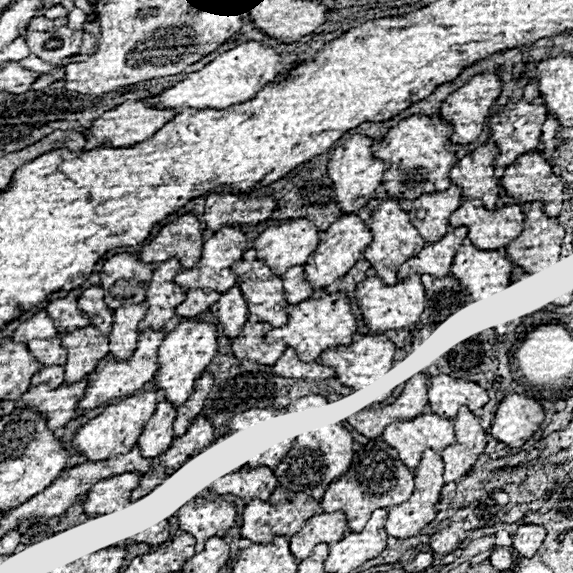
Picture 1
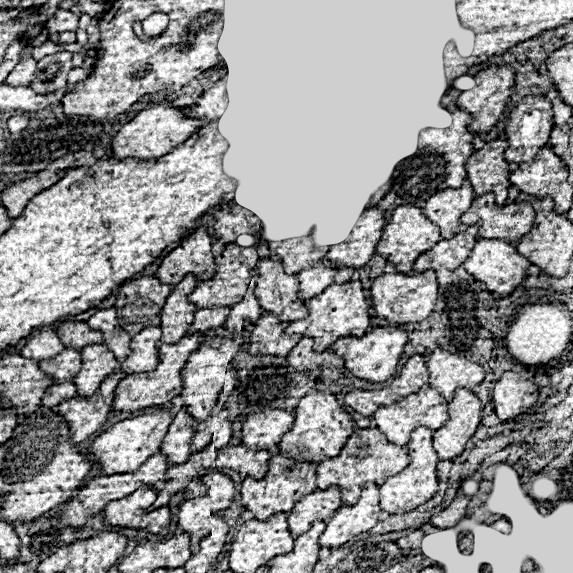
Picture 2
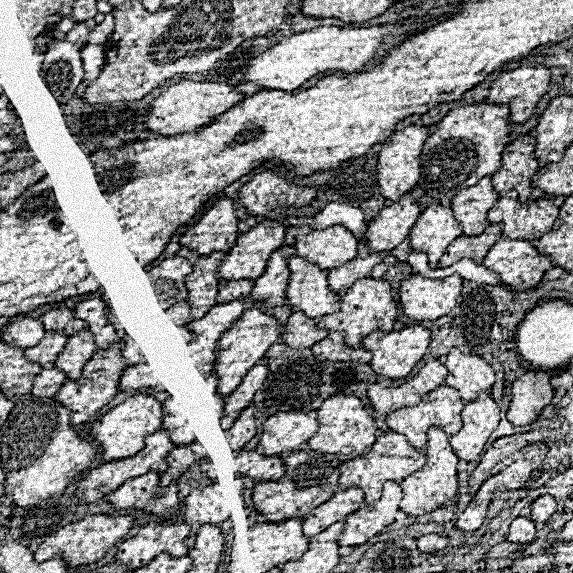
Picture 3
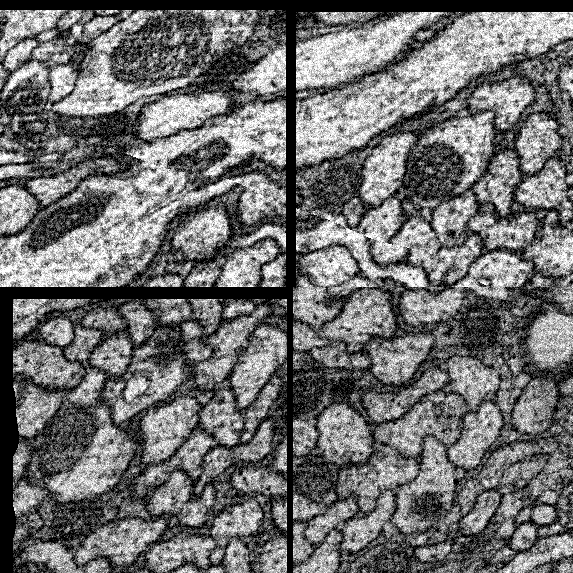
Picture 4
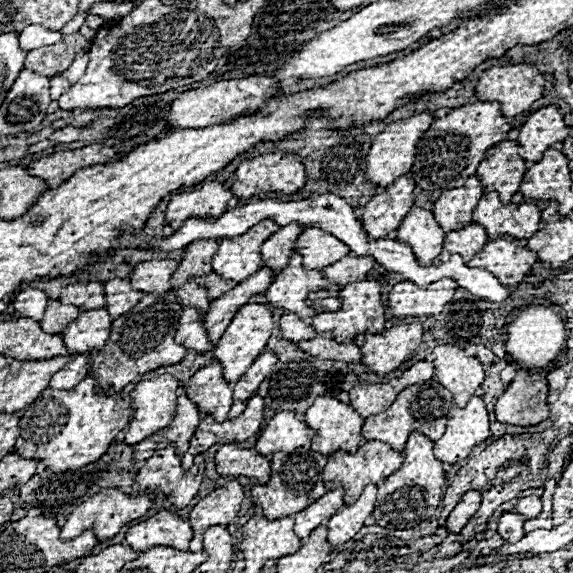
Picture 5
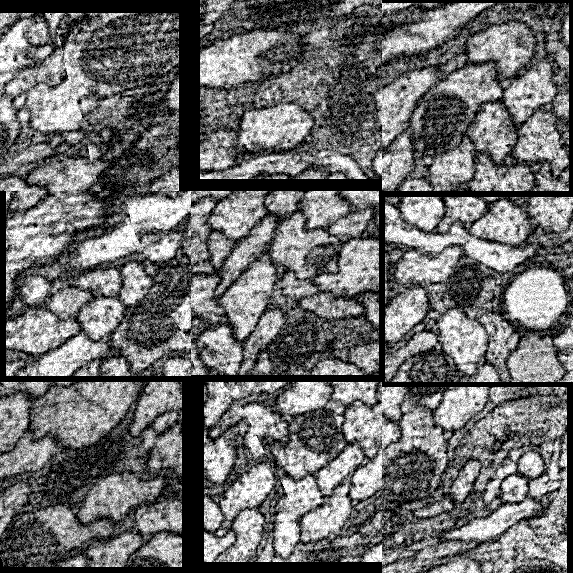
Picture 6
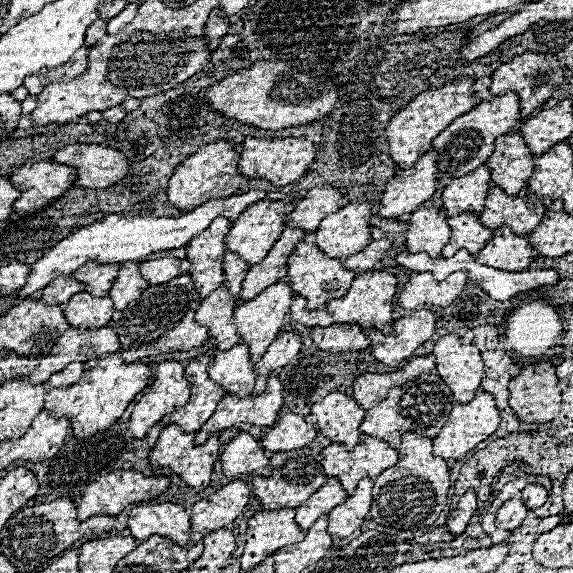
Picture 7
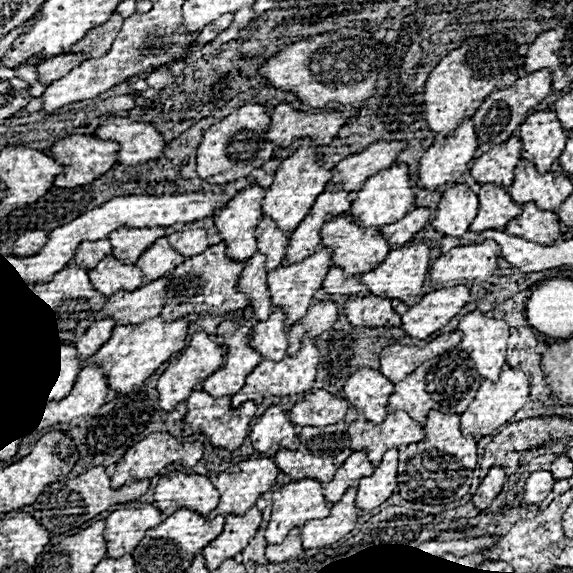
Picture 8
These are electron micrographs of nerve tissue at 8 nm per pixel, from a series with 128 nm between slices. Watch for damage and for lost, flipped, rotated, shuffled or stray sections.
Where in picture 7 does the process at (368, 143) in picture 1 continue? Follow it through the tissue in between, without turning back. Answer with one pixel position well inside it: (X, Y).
(411, 132)

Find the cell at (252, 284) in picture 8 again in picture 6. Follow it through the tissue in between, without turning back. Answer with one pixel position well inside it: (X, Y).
(199, 295)

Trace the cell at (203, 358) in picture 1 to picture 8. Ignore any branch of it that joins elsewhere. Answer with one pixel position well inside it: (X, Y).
(292, 288)

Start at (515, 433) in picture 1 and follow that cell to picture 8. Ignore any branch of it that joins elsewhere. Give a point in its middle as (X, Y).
(565, 365)

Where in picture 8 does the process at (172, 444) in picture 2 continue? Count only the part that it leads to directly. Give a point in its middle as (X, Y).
(269, 340)

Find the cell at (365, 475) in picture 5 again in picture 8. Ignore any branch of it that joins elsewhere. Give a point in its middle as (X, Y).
(399, 430)

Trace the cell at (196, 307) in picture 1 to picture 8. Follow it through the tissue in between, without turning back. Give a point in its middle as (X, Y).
(273, 244)

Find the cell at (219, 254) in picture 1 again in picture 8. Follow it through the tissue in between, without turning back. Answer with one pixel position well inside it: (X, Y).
(300, 179)

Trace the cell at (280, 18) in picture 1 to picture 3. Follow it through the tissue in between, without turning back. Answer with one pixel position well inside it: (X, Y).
(355, 4)

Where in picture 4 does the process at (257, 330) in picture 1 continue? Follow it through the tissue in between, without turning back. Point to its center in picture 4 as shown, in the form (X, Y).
(300, 338)

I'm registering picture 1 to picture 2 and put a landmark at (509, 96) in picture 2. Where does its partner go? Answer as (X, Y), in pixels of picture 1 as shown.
(503, 98)

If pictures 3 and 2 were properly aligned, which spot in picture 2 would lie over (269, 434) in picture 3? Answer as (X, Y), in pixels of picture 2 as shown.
(256, 429)

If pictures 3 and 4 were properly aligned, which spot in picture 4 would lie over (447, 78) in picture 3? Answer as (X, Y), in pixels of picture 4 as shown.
(426, 94)

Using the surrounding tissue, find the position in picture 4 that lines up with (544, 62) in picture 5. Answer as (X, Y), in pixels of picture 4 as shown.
(543, 70)

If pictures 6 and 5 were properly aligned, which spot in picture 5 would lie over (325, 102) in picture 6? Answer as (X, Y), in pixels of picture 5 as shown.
(325, 143)

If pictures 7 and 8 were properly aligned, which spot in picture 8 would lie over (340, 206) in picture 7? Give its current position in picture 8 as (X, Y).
(367, 183)

